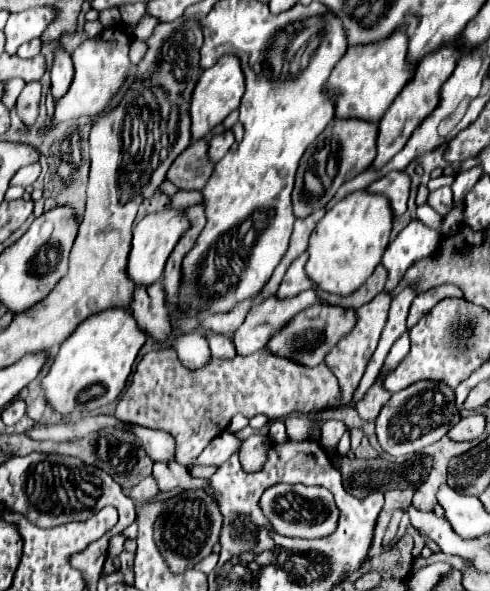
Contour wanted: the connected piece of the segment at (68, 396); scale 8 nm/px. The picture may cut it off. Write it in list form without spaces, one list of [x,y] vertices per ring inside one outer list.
[[[109,308],[107,312],[89,316],[61,344],[49,374],[41,382],[47,404],[65,416],[81,412],[81,408],[95,398],[99,398],[99,406],[115,402],[125,388],[133,362],[145,340],[147,334],[135,324],[135,318],[127,308]]]

